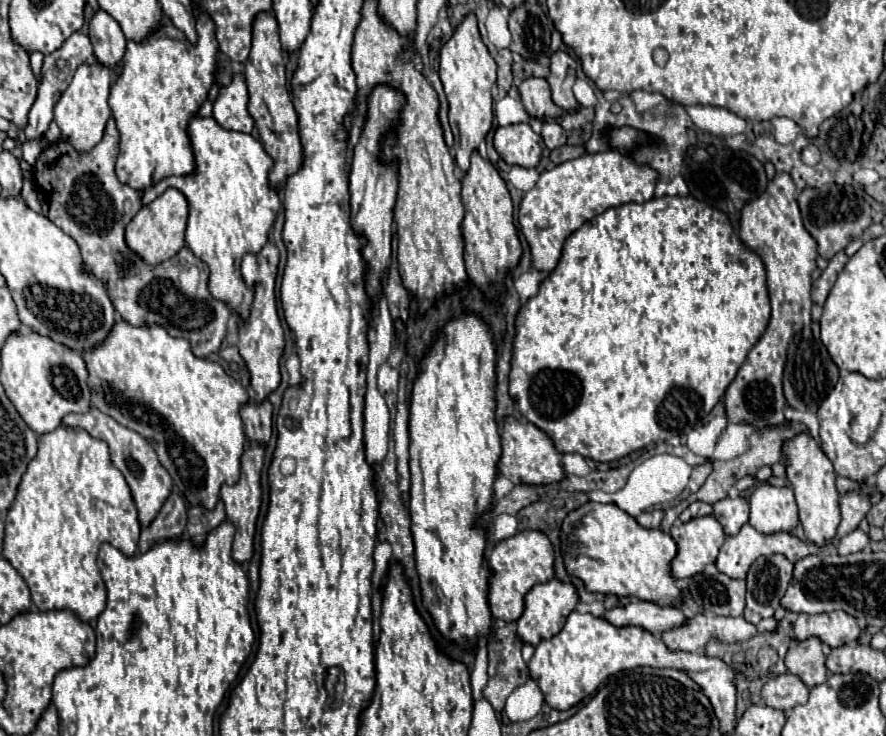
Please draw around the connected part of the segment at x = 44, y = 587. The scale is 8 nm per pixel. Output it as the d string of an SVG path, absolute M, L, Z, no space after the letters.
M61 425L57 427L55 431L47 433L47 435L41 435L39 439L39 453L37 457L29 463L27 467L27 473L23 475L21 483L19 483L19 491L17 491L17 497L11 505L11 509L7 511L7 517L5 517L5 539L3 539L3 557L17 569L17 573L25 579L25 583L29 585L31 589L31 599L33 599L33 605L37 609L71 609L73 613L79 613L79 619L81 621L91 621L95 623L95 619L99 617L99 613L103 613L105 609L105 585L103 585L103 579L101 579L101 573L99 573L99 567L97 567L97 557L99 557L99 549L103 543L109 543L109 545L115 545L117 549L123 549L123 553L127 553L127 557L135 557L137 553L137 543L139 543L139 521L137 521L137 509L133 505L133 499L131 499L131 493L129 493L129 487L121 475L119 469L115 469L109 461L109 449L107 449L107 443L101 441L101 439L93 439L87 431L79 429L79 427L67 427L67 425Z

